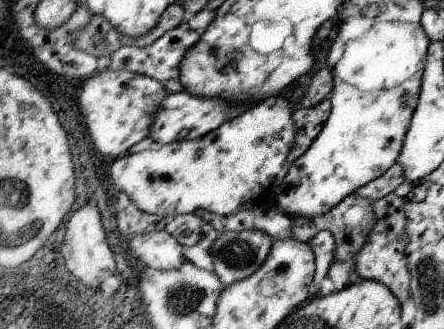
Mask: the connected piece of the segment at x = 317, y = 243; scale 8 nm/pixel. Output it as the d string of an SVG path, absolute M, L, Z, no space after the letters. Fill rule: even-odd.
M318 232L310 242L310 252L314 254L314 264L316 264L316 272L314 272L314 280L312 280L312 296L318 296L320 290L320 280L324 276L328 276L328 268L332 264L332 258L336 254L336 242L332 238L330 232Z

